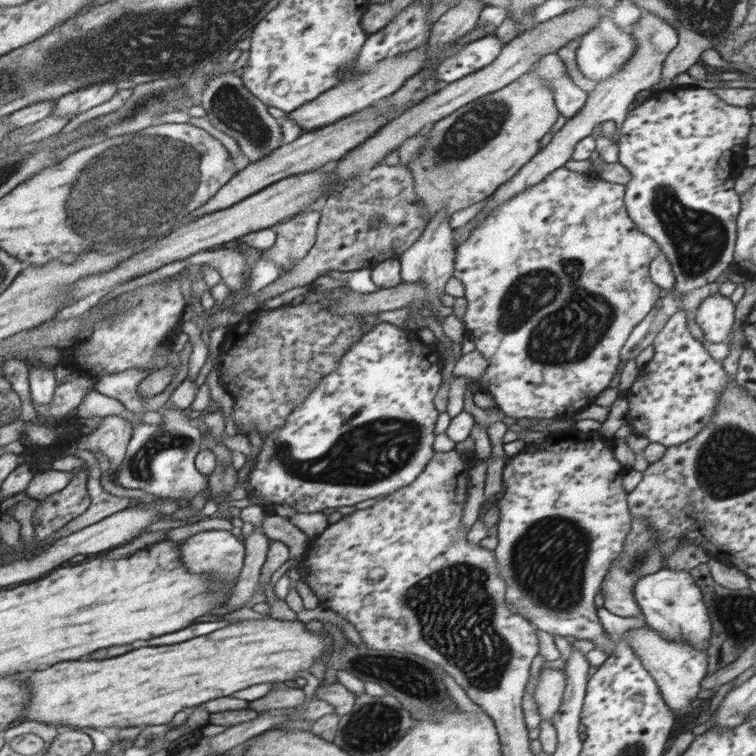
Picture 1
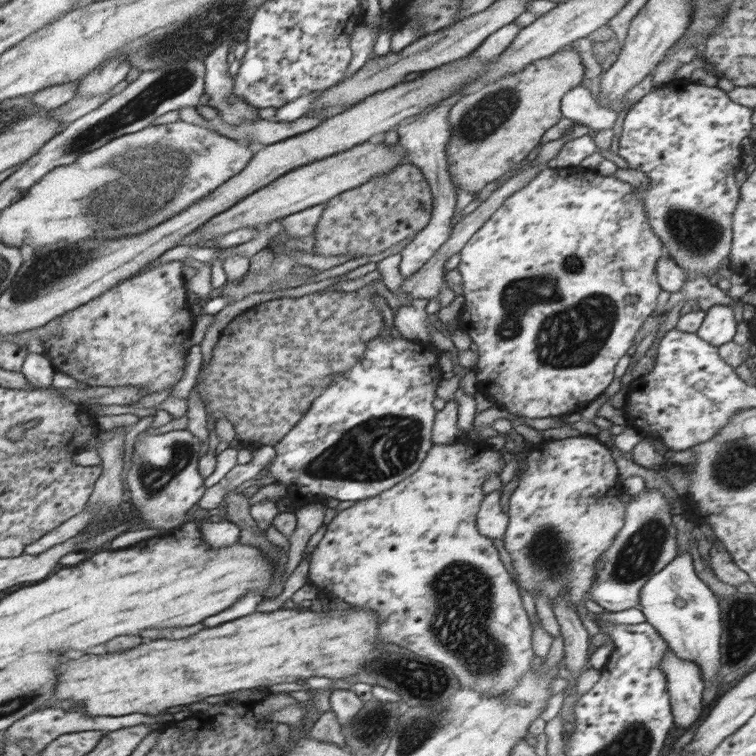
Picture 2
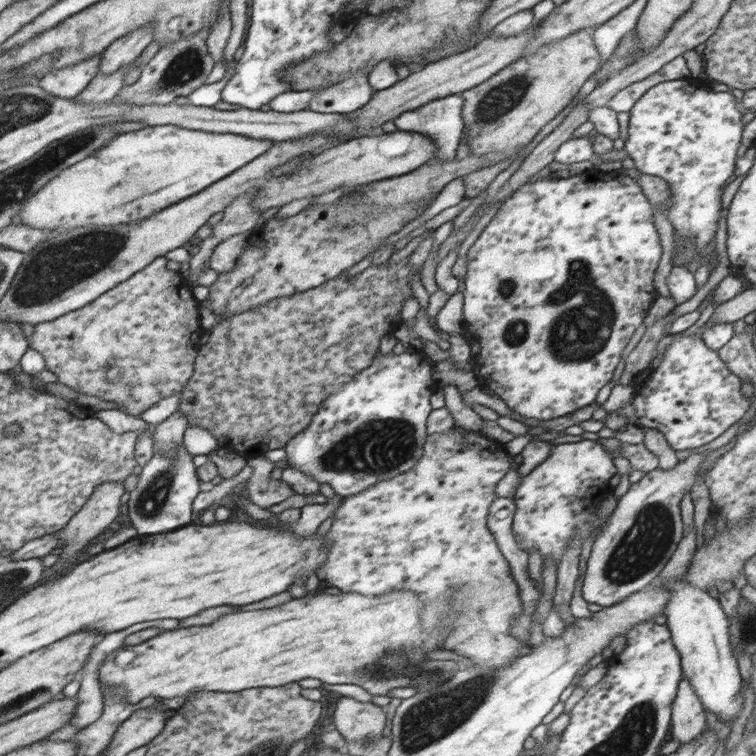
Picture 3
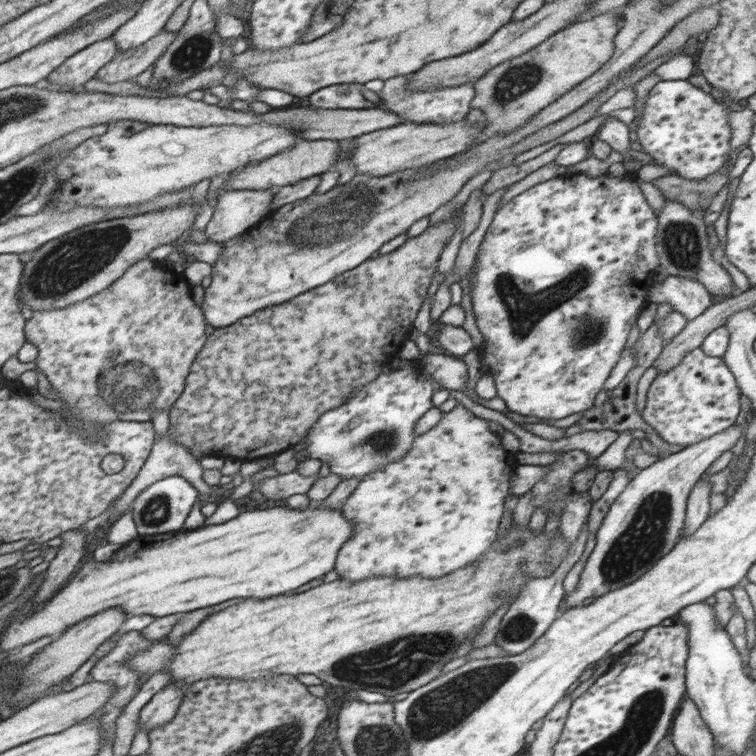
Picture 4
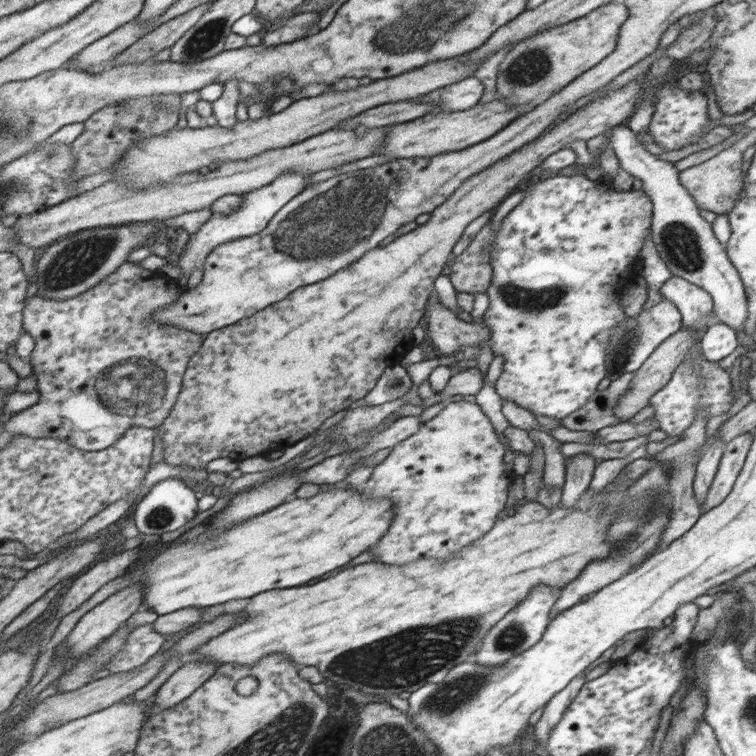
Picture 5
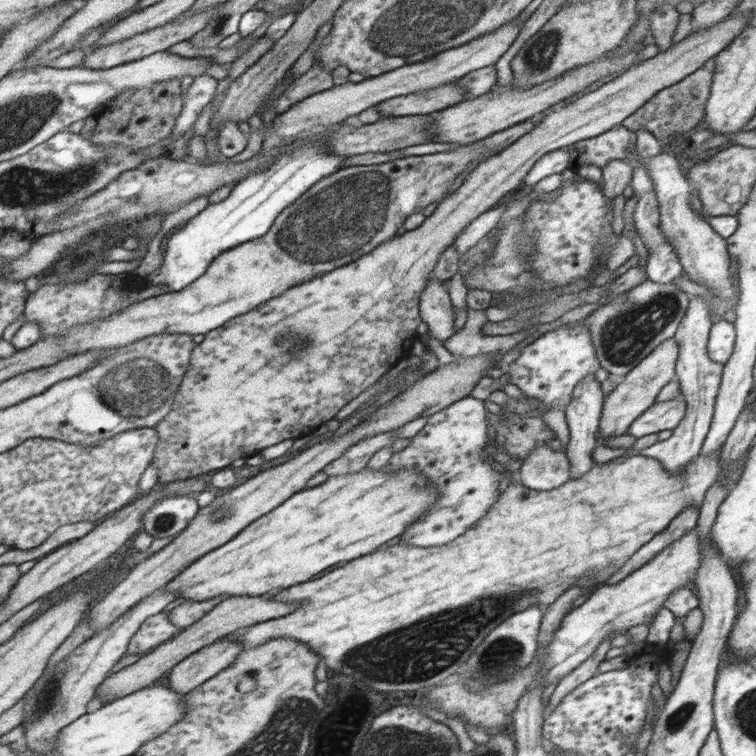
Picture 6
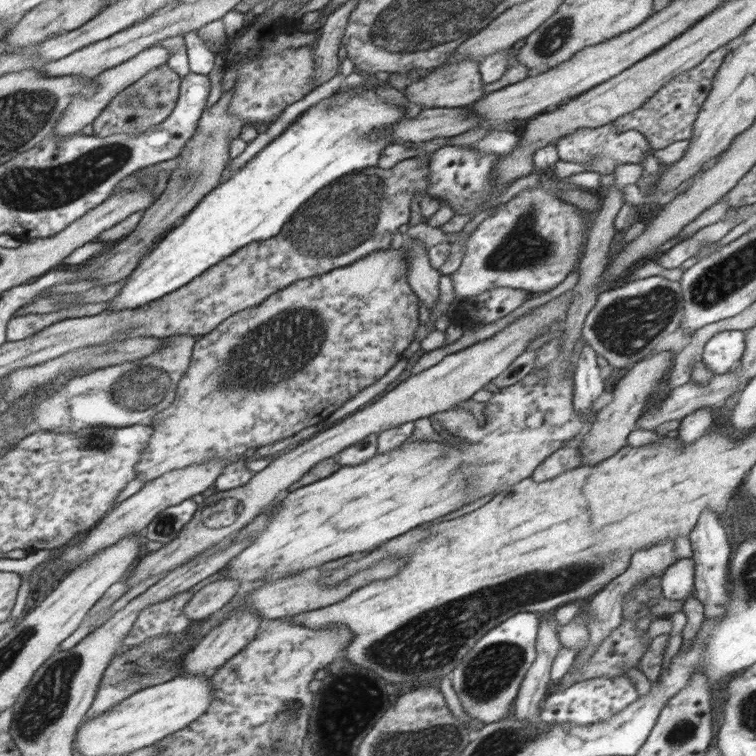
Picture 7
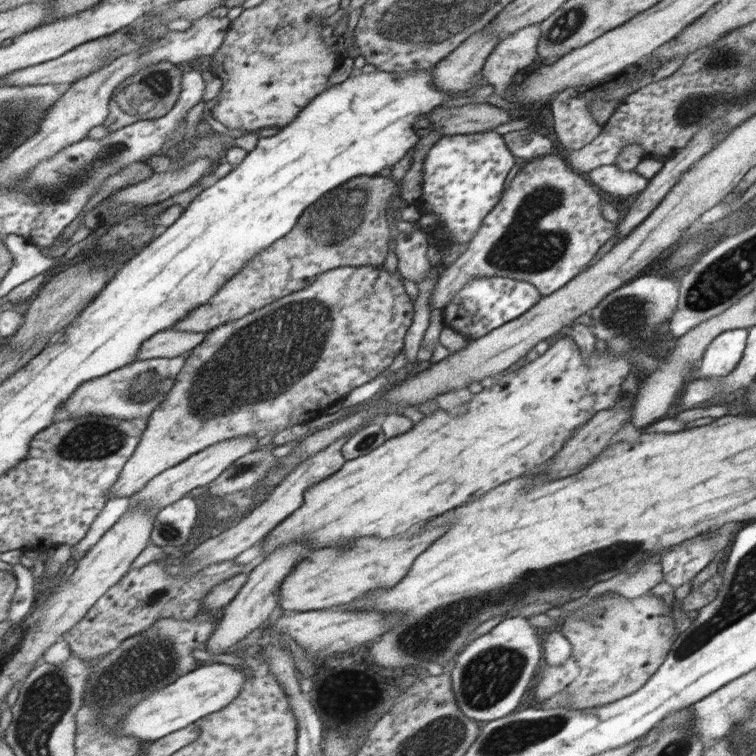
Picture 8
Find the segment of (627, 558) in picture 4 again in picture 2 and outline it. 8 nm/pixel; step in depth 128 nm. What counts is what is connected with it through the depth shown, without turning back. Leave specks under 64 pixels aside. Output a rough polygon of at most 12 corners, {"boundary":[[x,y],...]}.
{"boundary":[[645,487],[597,562],[588,598],[639,608],[678,550],[672,504]]}

